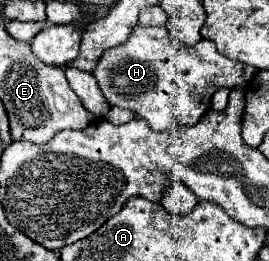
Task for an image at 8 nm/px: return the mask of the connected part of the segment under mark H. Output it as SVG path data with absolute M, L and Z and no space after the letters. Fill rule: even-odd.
M135 24L125 44L103 52L93 76L111 106L131 110L147 120L155 132L167 132L177 126L195 126L211 108L211 96L217 88L243 86L243 68L241 62L221 56L209 40L185 46L173 40L165 26Z

